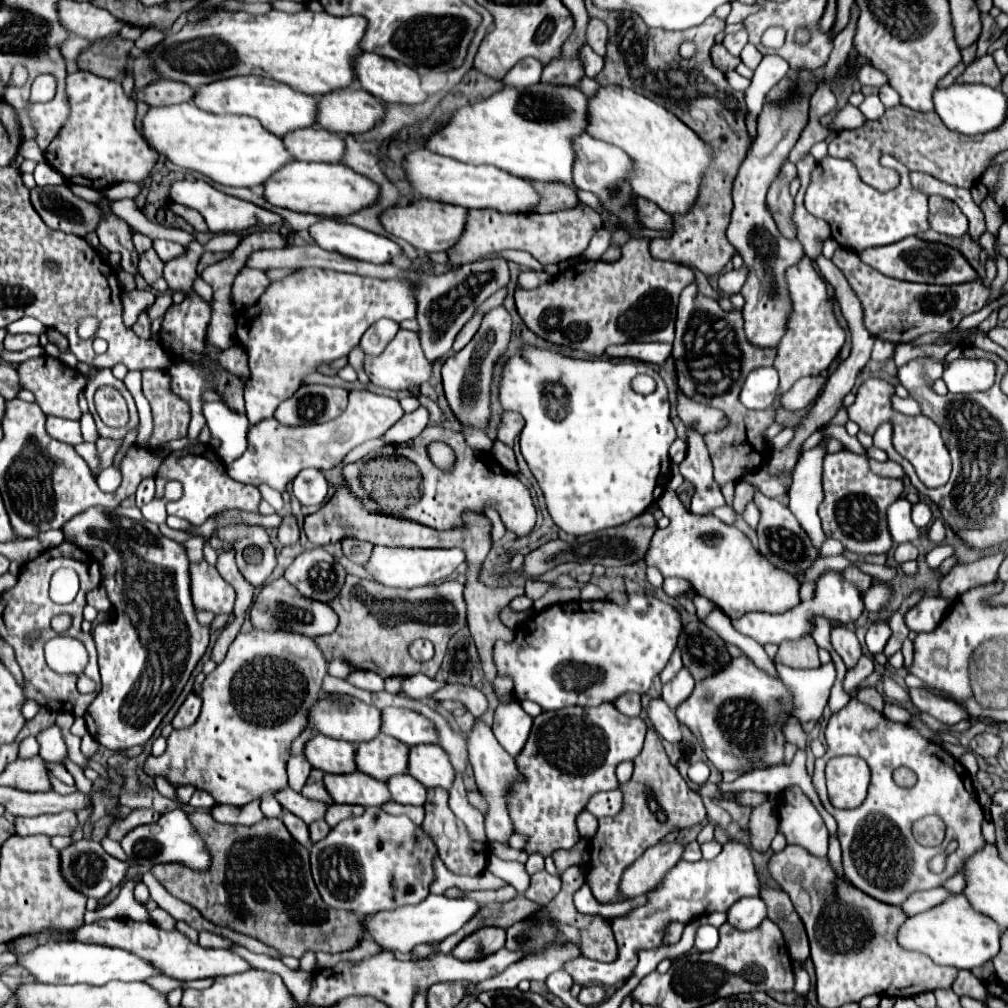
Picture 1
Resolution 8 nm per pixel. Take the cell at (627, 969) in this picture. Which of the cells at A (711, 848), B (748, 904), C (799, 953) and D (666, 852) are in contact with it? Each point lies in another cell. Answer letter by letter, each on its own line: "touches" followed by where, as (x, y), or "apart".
A: touches (715, 857)
B: touches (740, 898)
C: touches (759, 885)
D: touches (663, 875)

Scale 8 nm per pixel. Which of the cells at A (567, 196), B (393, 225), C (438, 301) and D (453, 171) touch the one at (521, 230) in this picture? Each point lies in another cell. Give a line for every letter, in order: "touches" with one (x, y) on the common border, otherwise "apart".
A: touches (557, 209)
B: touches (462, 232)
C: touches (466, 263)
D: touches (501, 211)

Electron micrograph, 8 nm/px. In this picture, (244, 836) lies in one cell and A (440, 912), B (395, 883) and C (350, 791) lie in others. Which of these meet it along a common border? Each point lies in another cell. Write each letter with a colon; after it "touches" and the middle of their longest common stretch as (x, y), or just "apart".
A: touches (364, 927)
B: touches (320, 894)
C: apart

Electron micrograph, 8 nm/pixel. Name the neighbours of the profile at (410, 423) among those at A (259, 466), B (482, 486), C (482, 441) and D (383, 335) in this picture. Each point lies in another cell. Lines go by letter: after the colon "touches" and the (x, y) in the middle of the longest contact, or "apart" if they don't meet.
A: touches (392, 425)
B: touches (409, 439)
C: apart
D: apart

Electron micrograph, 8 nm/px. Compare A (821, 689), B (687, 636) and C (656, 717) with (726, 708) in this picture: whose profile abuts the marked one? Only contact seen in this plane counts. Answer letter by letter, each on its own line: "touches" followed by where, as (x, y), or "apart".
A: touches (790, 692)
B: touches (716, 672)
C: touches (677, 718)

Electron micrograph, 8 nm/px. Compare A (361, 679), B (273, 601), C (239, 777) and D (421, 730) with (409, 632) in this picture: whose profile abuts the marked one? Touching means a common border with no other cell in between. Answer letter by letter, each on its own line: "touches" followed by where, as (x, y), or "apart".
A: touches (373, 671)
B: touches (337, 622)
C: touches (321, 650)
D: apart

